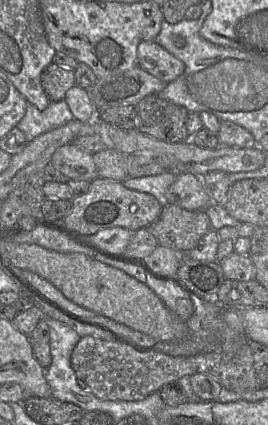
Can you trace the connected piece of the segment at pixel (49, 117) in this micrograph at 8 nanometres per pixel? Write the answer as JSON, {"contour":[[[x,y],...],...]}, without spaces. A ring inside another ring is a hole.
{"contour":[[[65,99],[50,102],[43,110],[27,102],[26,112],[16,125],[26,136],[28,142],[38,135],[57,128],[71,120],[74,116]]]}

